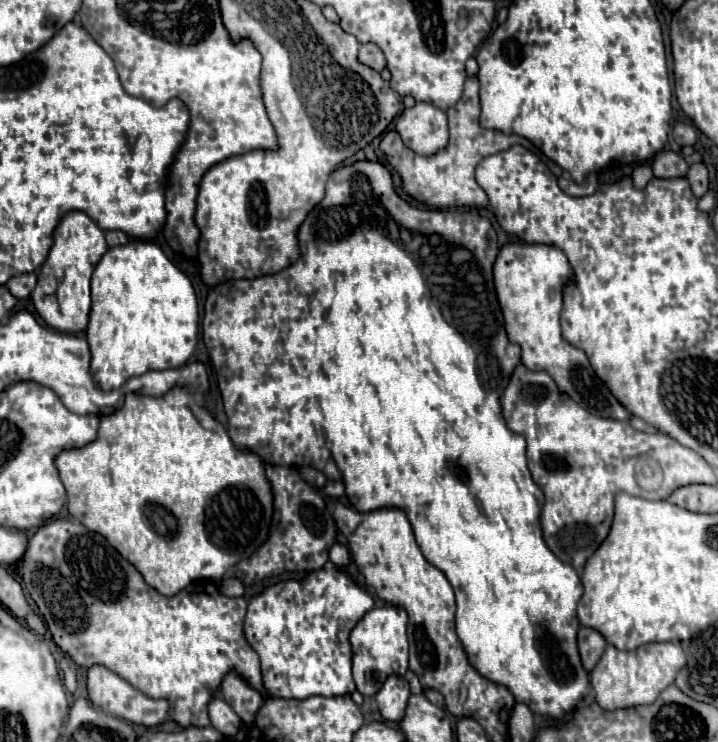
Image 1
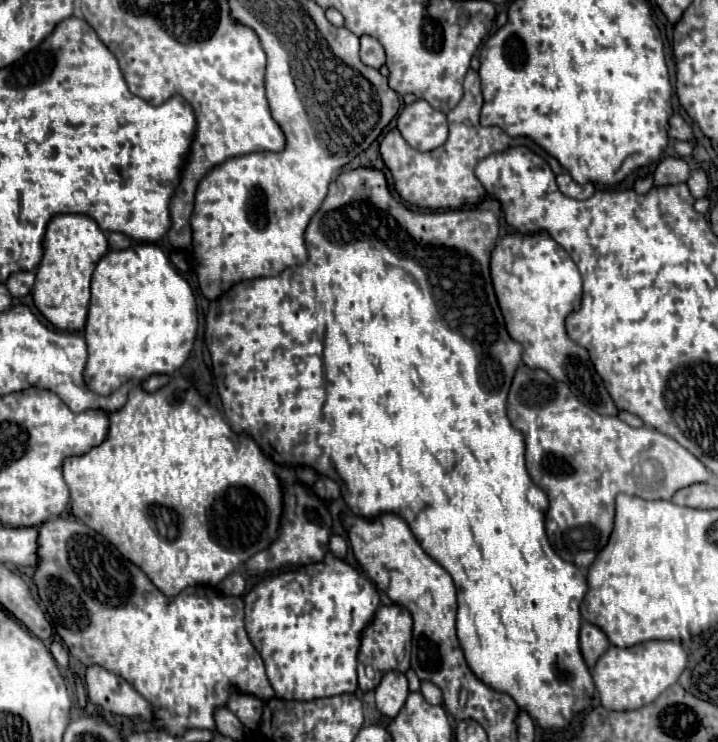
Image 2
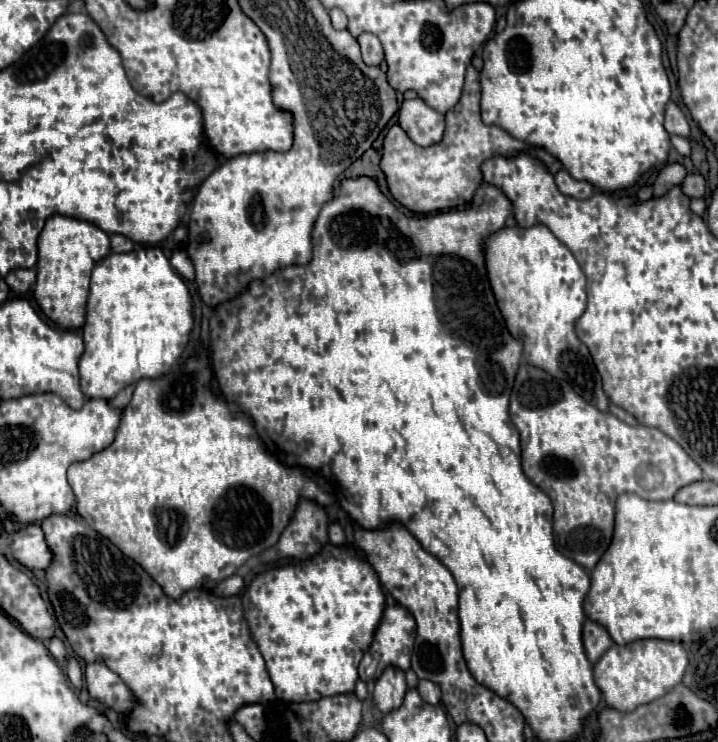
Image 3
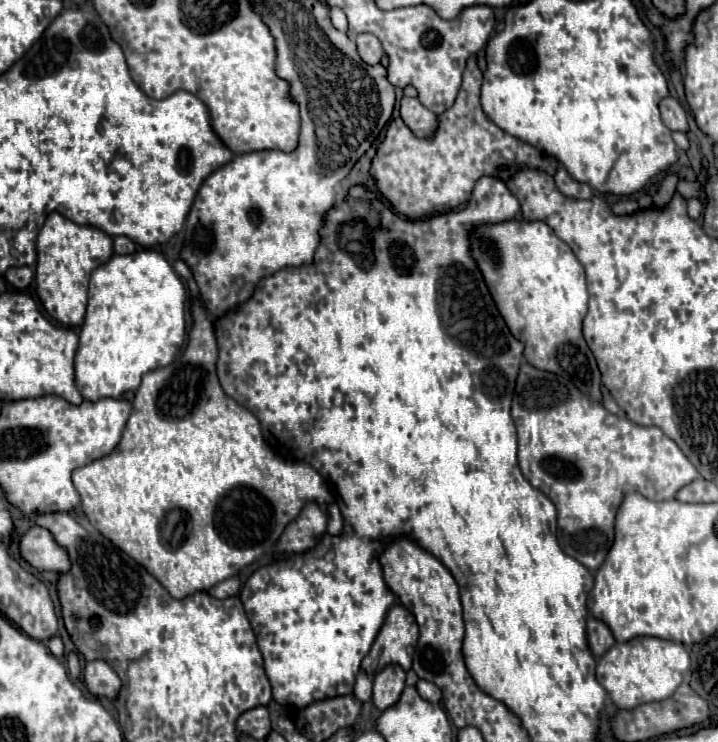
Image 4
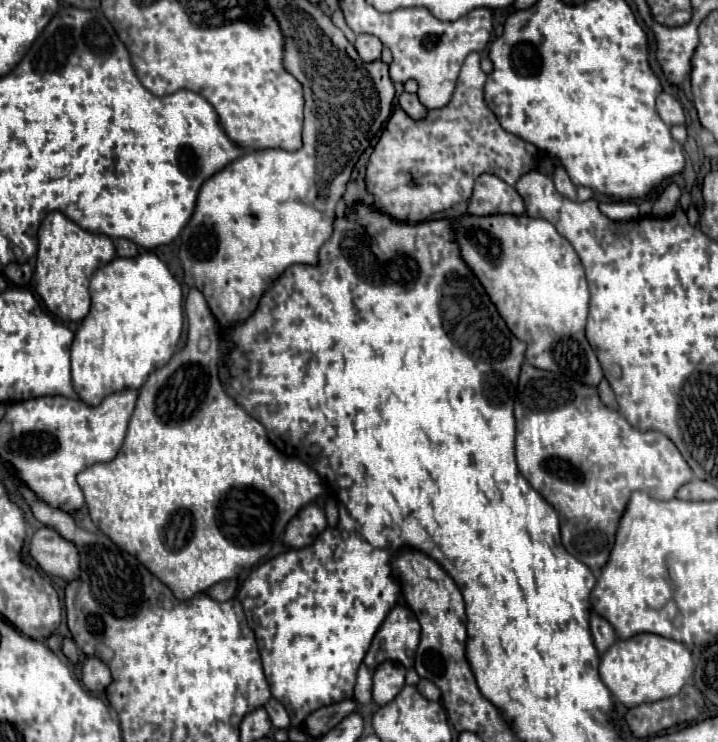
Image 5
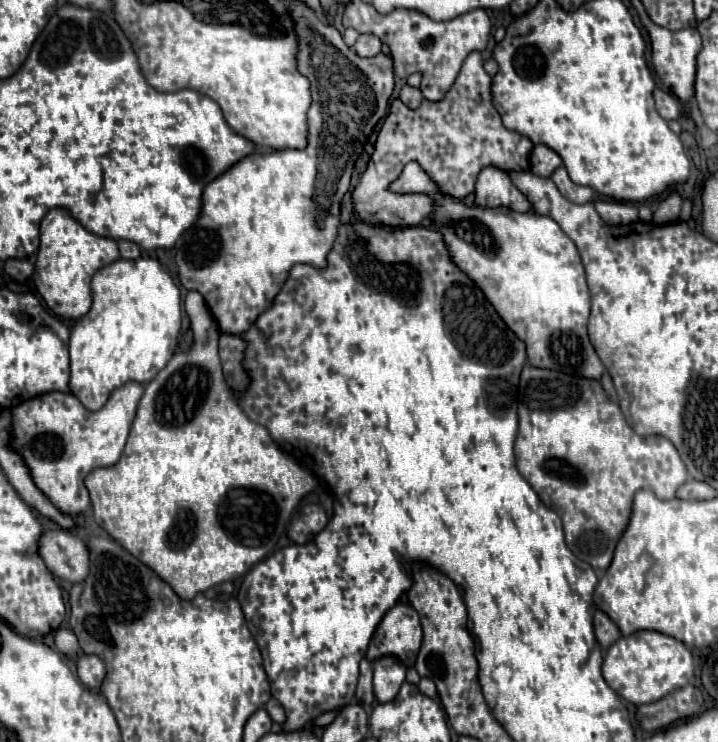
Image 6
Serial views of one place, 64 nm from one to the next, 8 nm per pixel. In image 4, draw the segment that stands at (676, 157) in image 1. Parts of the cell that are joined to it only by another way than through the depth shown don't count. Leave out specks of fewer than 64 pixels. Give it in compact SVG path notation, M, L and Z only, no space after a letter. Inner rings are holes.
M676 174L664 176L664 180L662 180L660 186L658 186L658 194L654 194L654 204L656 204L656 206L668 204L668 200L672 198L672 194L674 194L674 190L676 190L676 184L678 184L678 176L676 176Z

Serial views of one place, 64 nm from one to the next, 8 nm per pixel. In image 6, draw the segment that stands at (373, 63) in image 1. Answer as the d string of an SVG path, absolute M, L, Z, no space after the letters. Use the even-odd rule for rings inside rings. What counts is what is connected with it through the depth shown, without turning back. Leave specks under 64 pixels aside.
M360 34L354 44L354 50L362 58L372 58L372 56L380 54L380 46L382 46L382 42L374 34Z

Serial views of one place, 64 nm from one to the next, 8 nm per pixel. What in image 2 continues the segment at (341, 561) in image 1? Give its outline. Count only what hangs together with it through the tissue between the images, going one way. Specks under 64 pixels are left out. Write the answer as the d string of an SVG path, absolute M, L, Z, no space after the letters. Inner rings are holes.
M332 536L330 538L330 552L336 556L336 558L346 558L346 540L342 536Z

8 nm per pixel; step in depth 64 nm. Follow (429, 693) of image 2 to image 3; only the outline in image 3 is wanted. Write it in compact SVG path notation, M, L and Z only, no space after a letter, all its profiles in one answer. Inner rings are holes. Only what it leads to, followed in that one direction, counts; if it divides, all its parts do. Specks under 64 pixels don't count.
M420 680L418 692L420 692L420 696L422 696L428 704L440 704L440 688L438 688L436 684L432 684L430 680Z

